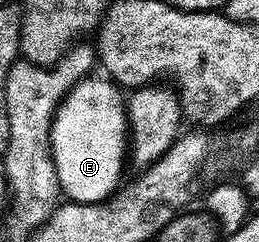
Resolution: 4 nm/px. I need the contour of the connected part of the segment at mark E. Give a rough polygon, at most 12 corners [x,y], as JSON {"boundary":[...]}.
{"boundary":[[86,78],[51,129],[62,194],[105,203],[124,182],[124,92]]}

